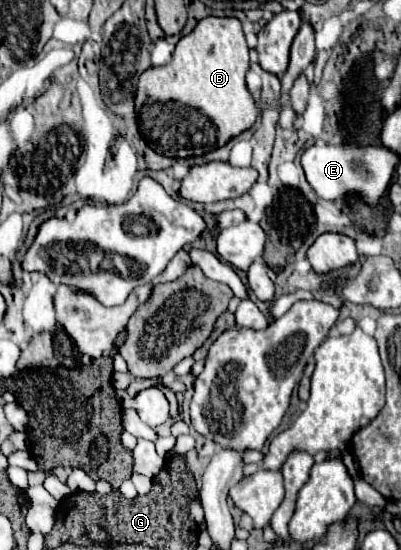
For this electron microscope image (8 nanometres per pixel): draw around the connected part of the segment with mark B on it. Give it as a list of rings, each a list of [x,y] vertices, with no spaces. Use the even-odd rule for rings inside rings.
[[[204,17],[192,33],[176,43],[172,59],[162,67],[146,69],[138,79],[136,113],[144,141],[166,157],[196,157],[222,147],[228,139],[250,129],[258,117],[258,107],[246,87],[248,45],[242,23],[236,17]]]

